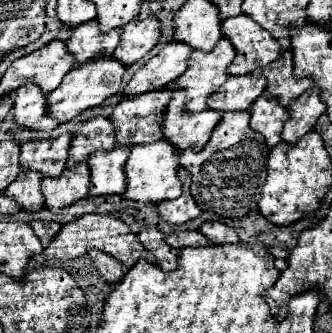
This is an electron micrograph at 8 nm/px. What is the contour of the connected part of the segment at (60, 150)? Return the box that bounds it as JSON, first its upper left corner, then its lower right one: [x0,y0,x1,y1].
[20,134,70,176]

